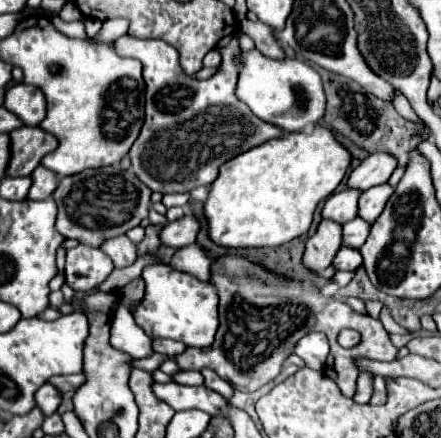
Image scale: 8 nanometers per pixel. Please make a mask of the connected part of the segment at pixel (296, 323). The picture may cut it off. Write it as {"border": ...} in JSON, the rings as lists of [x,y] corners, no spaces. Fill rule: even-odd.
{"border":[[[225,255],[211,267],[211,283],[219,293],[219,319],[221,327],[217,331],[217,339],[207,349],[189,347],[185,353],[177,355],[175,361],[181,369],[211,369],[221,379],[229,381],[239,391],[257,391],[271,379],[275,379],[281,371],[283,361],[293,353],[297,341],[305,337],[309,331],[317,329],[327,335],[331,347],[327,358],[325,374],[335,379],[343,395],[355,395],[357,369],[353,365],[353,357],[365,357],[365,339],[361,335],[359,345],[345,349],[339,345],[337,337],[341,329],[355,329],[355,311],[337,299],[325,299],[319,293],[303,291],[301,283],[283,279],[275,273],[265,271],[263,267],[249,263],[245,257]]]}

